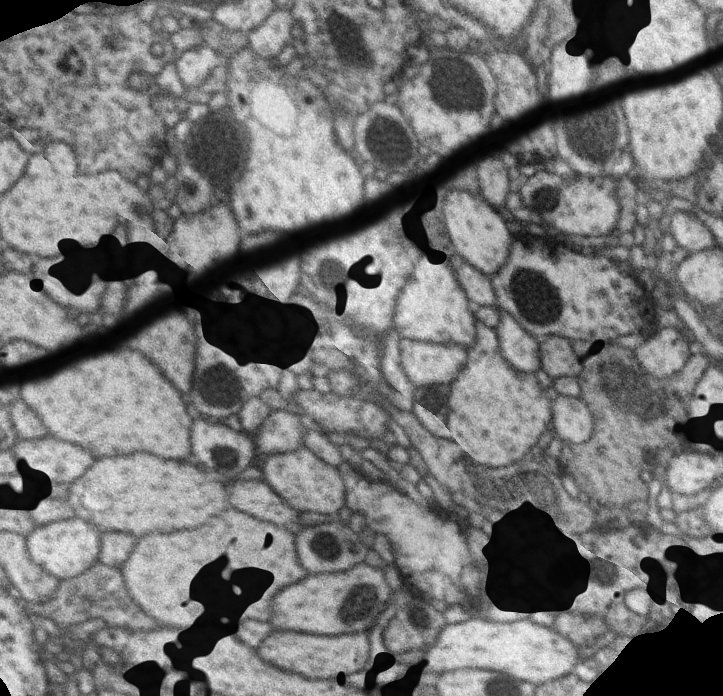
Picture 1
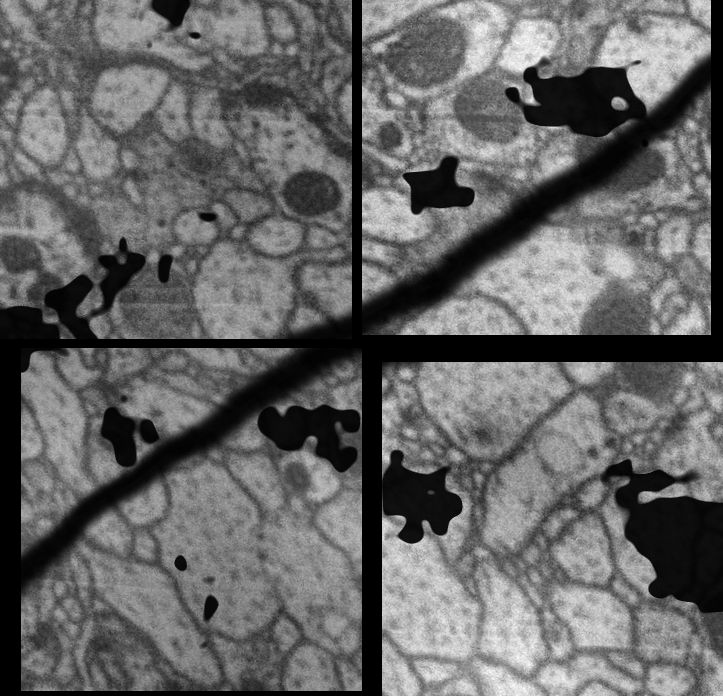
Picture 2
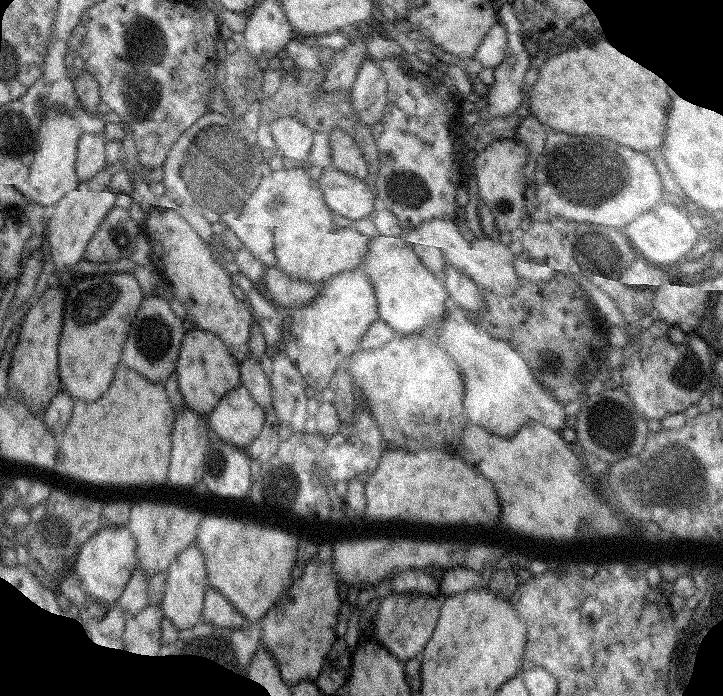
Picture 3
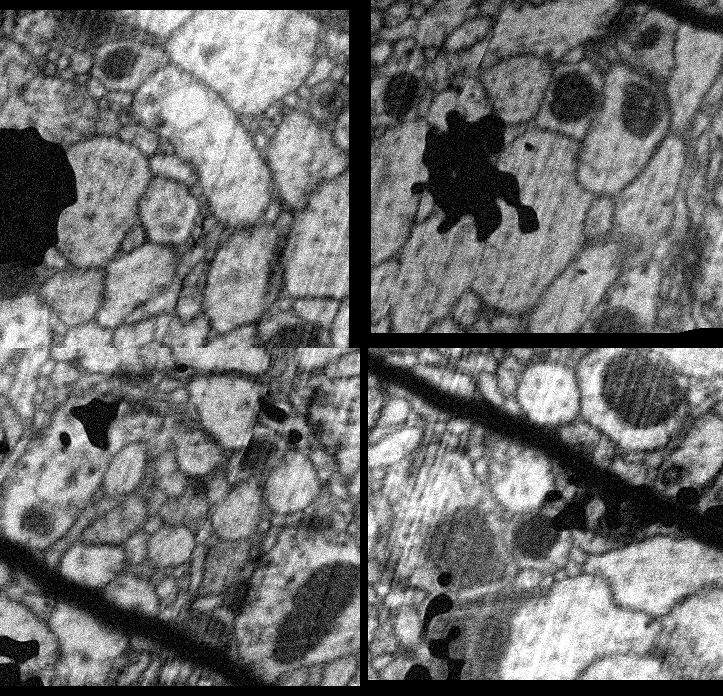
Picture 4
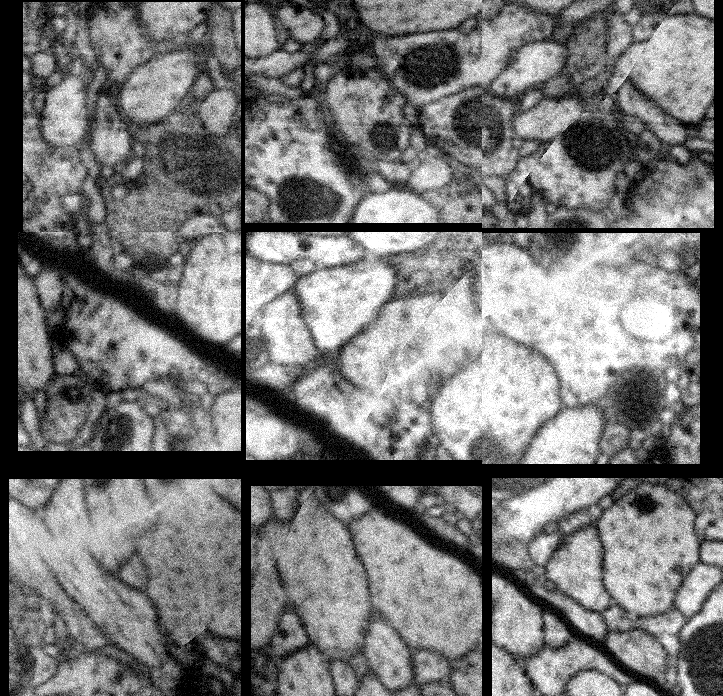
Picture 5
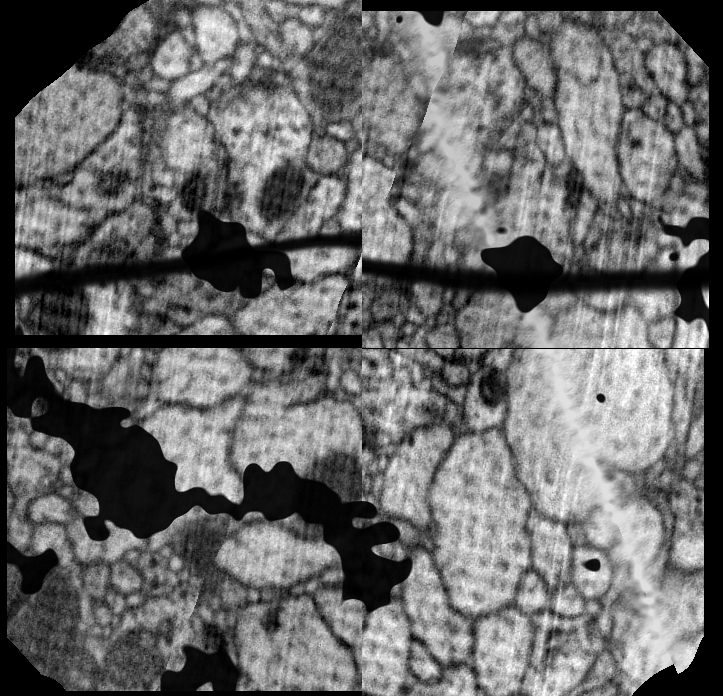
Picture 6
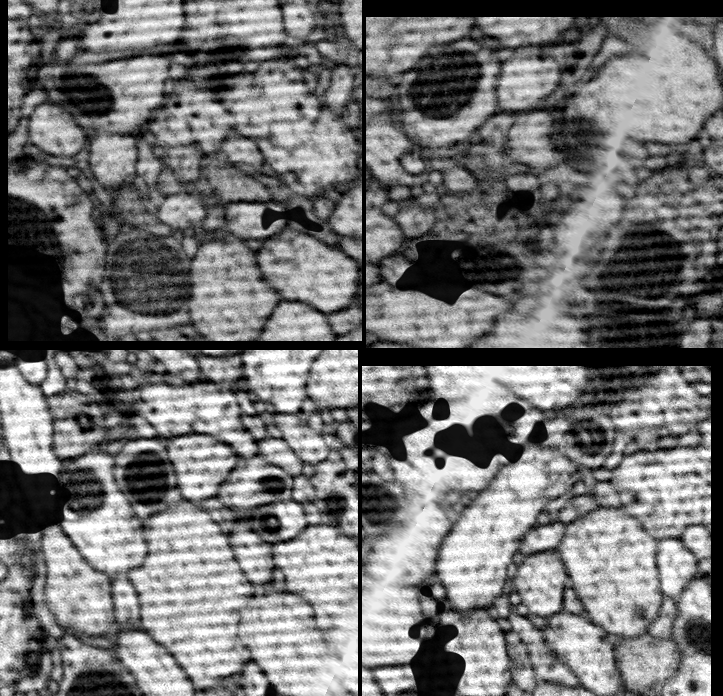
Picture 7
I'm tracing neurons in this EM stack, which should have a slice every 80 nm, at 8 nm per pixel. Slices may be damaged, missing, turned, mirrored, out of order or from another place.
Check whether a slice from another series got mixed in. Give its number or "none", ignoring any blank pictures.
none

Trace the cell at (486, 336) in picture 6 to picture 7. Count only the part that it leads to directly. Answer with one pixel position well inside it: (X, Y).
(202, 464)

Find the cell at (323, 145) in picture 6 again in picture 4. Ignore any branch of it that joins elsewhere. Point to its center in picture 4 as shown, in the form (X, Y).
(128, 517)

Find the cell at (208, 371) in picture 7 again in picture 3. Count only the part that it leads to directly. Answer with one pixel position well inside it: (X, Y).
(277, 287)

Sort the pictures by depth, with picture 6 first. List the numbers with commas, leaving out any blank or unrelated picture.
6, 5, 1, 2, 3, 4, 7

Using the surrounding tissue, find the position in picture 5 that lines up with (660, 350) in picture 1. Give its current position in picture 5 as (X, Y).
(225, 118)

